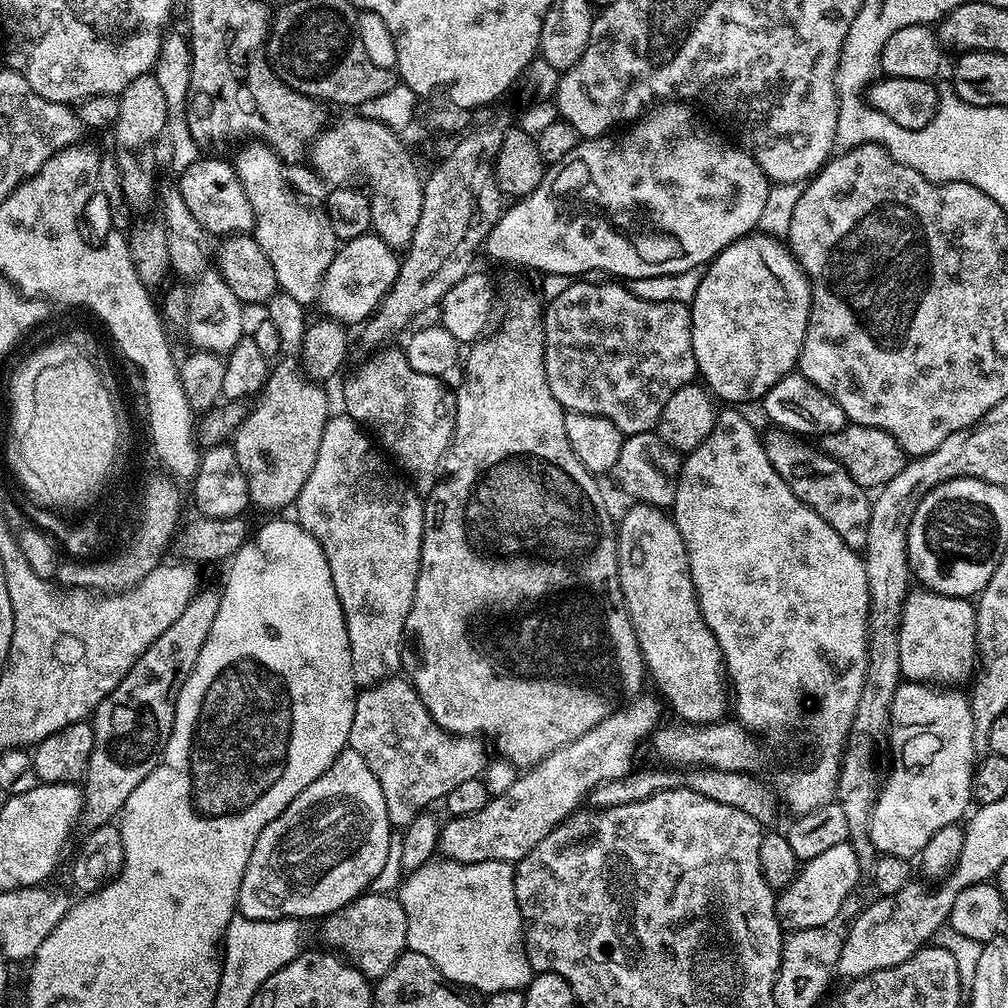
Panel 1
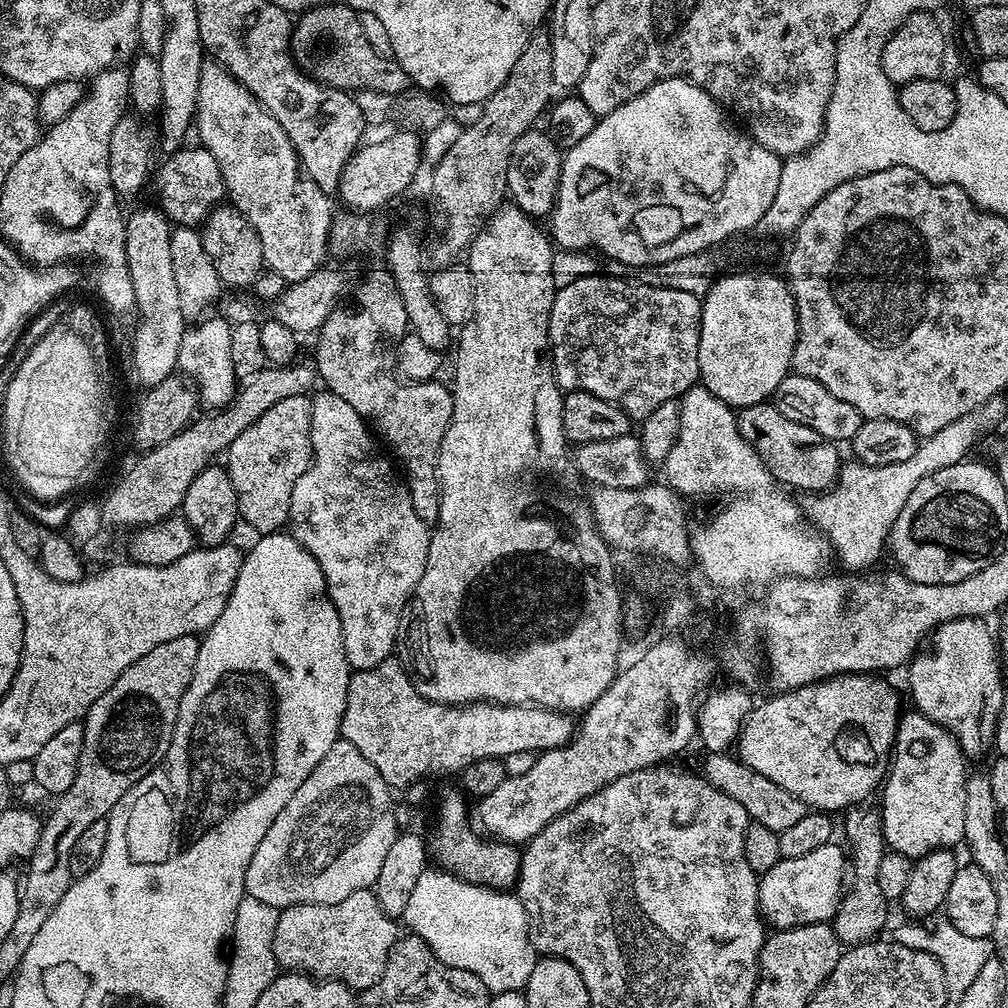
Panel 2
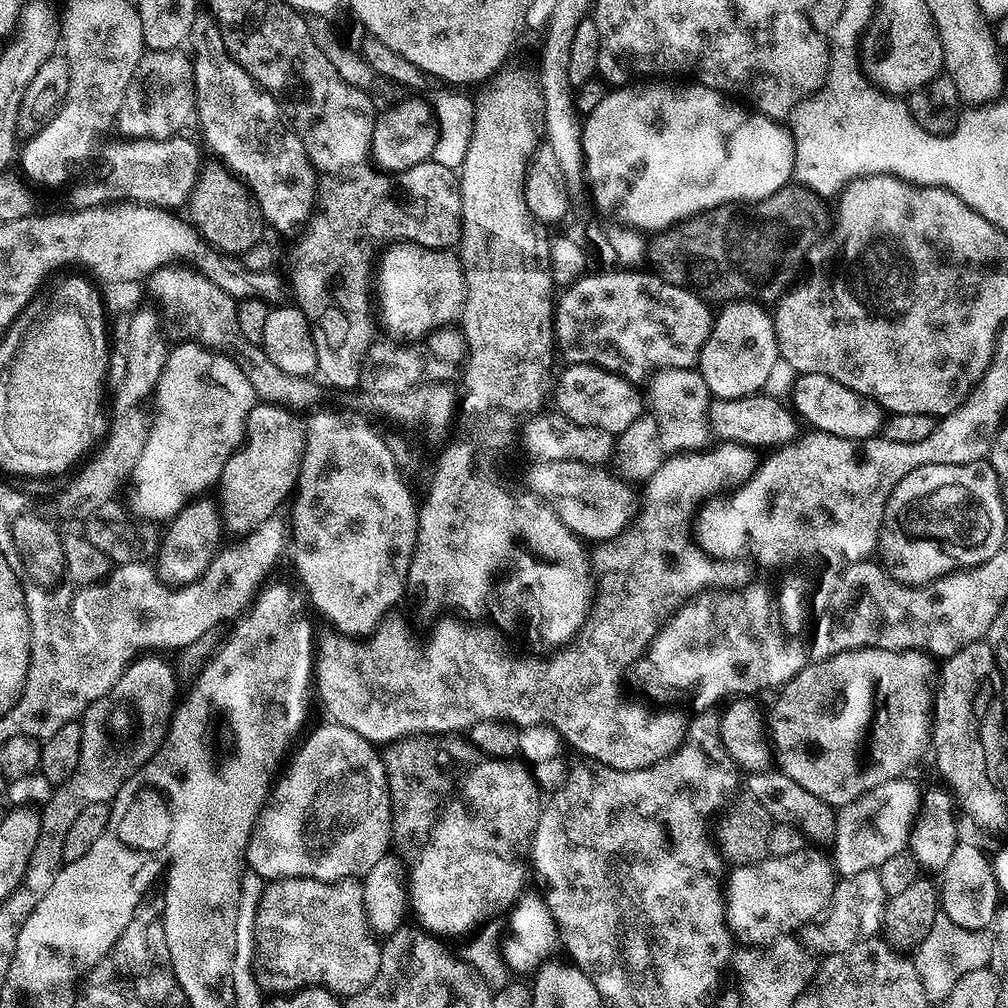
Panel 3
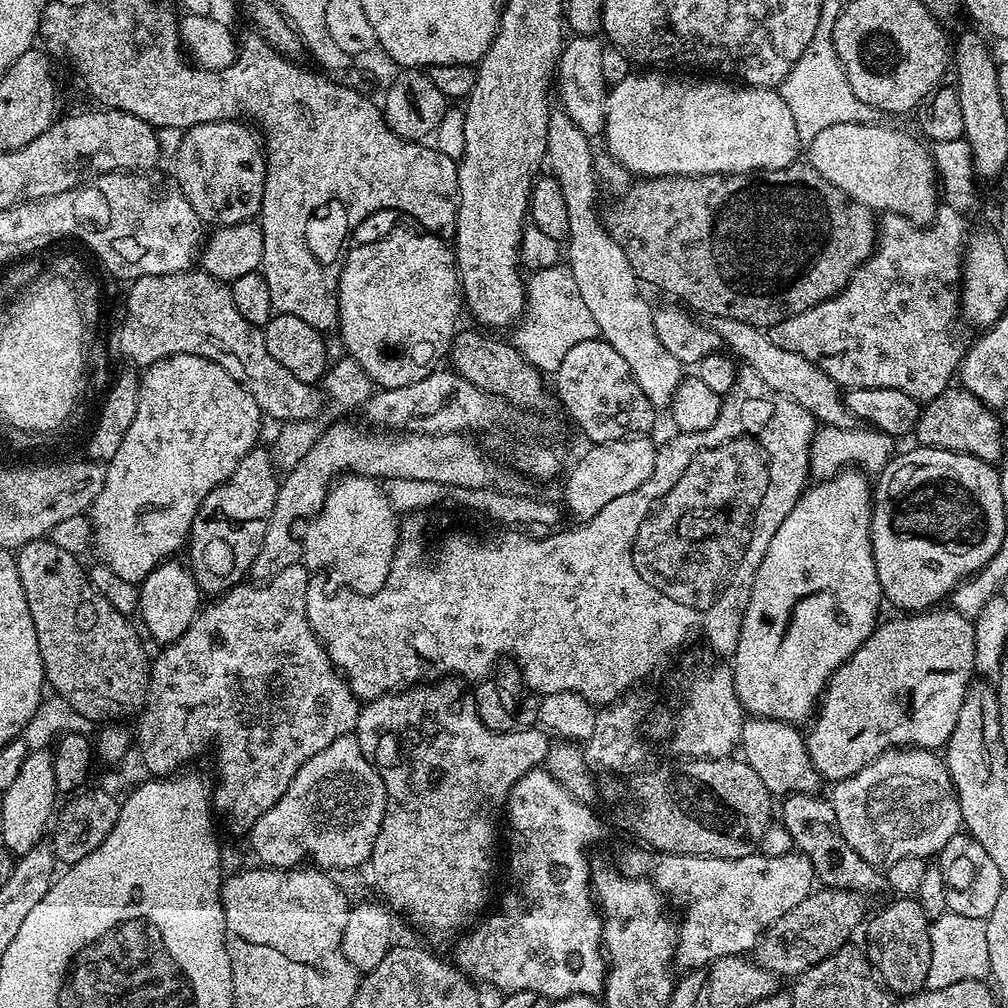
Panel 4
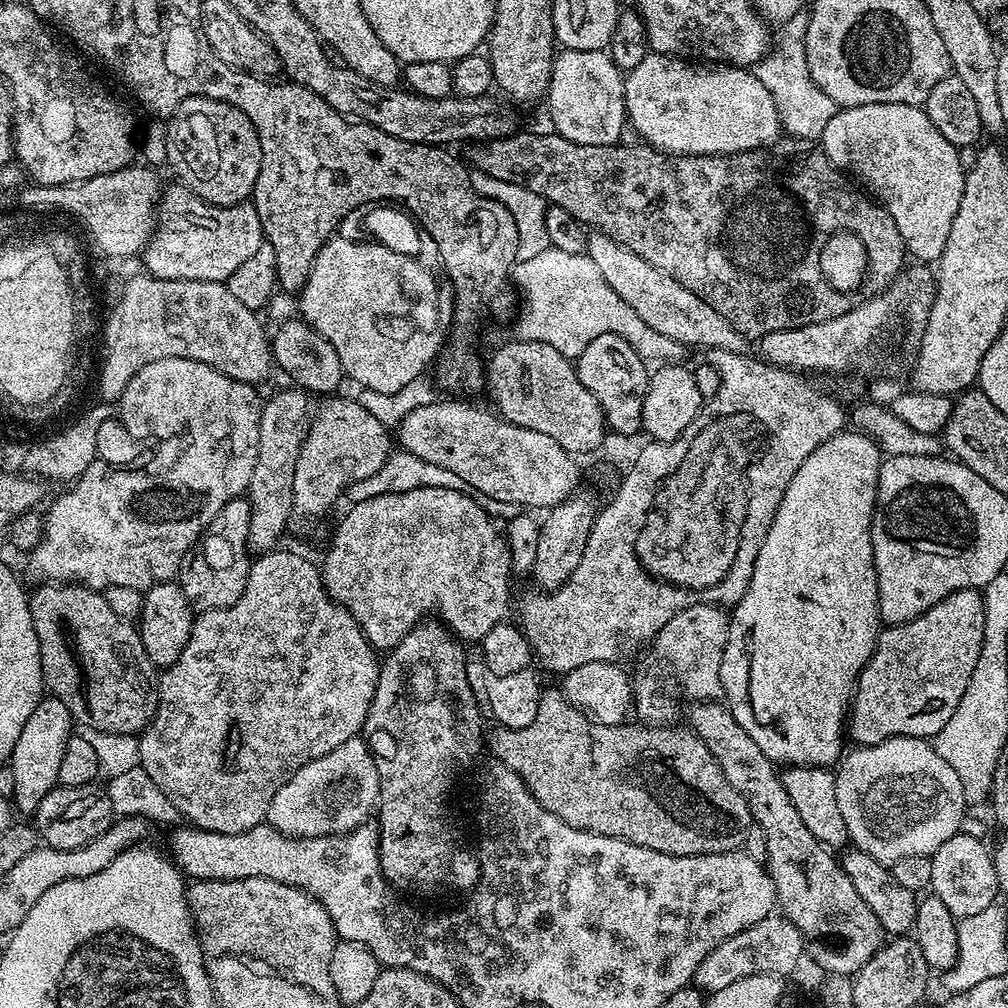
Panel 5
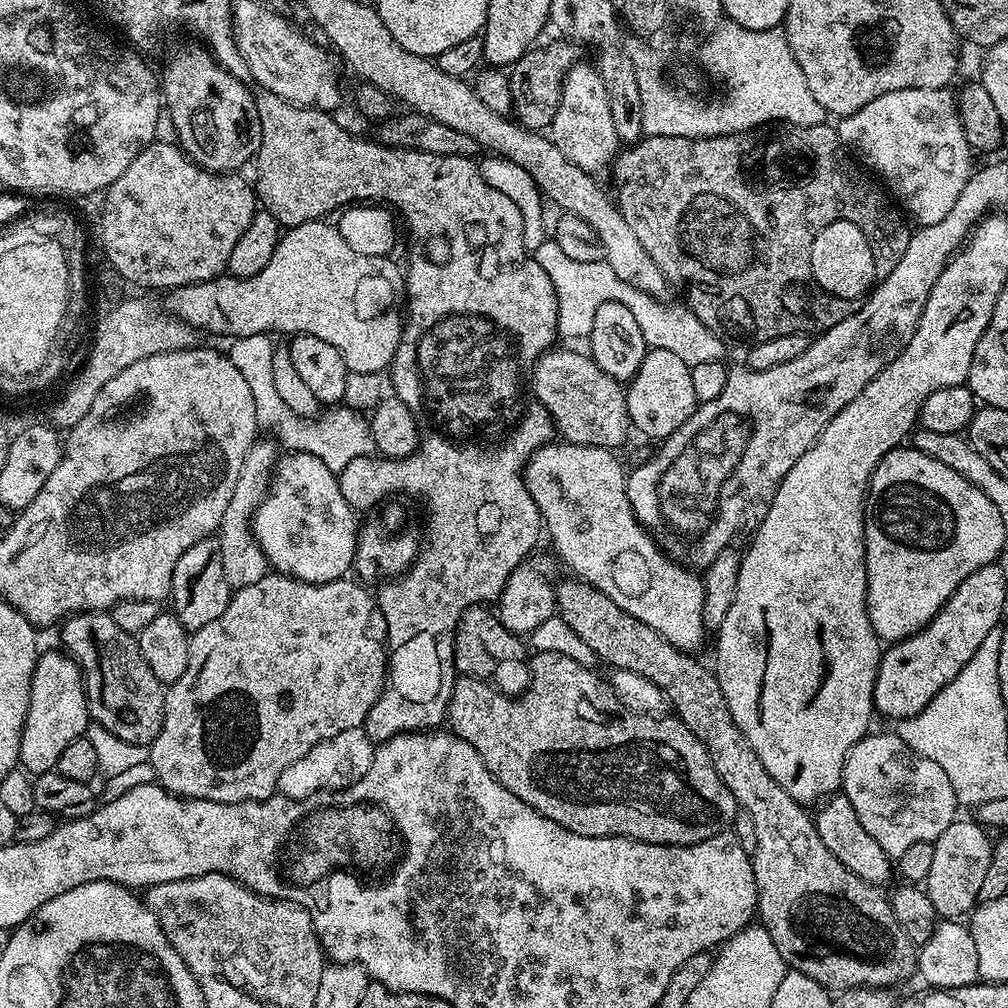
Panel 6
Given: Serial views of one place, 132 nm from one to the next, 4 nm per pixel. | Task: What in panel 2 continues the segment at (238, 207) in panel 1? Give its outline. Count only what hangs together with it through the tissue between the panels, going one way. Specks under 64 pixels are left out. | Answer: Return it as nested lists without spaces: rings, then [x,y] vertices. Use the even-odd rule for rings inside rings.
[[[204,147],[186,149],[171,153],[168,160],[160,168],[160,173],[155,173],[156,196],[158,207],[173,225],[185,228],[196,228],[203,225],[204,219],[217,208],[225,199],[224,179],[222,170],[218,170],[218,162],[214,162],[214,154],[210,154]]]

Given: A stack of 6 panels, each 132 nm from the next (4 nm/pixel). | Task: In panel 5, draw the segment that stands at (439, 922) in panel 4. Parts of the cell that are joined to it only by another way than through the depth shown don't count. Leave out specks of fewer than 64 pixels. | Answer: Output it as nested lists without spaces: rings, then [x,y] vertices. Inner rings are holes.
[[[428,618],[423,622],[414,625],[396,643],[395,648],[387,653],[388,657],[383,657],[380,666],[380,677],[378,678],[378,686],[376,693],[372,699],[372,705],[368,711],[368,717],[364,723],[363,739],[367,740],[368,748],[372,751],[372,755],[376,757],[376,769],[378,770],[378,778],[380,779],[380,799],[378,801],[378,816],[380,812],[380,824],[378,823],[378,831],[380,834],[380,865],[382,866],[382,874],[388,879],[388,883],[397,889],[417,888],[420,892],[436,892],[439,888],[445,888],[448,892],[467,893],[475,888],[480,880],[480,861],[475,855],[472,856],[468,852],[460,852],[460,844],[456,841],[456,836],[452,833],[452,828],[448,825],[448,795],[452,792],[452,783],[456,780],[456,775],[467,766],[468,760],[472,760],[479,754],[480,748],[482,752],[482,736],[479,736],[480,724],[476,721],[475,707],[472,708],[452,708],[452,704],[456,704],[459,700],[472,700],[472,691],[470,690],[470,682],[466,678],[466,652],[461,641],[457,640],[447,627],[439,619]]]

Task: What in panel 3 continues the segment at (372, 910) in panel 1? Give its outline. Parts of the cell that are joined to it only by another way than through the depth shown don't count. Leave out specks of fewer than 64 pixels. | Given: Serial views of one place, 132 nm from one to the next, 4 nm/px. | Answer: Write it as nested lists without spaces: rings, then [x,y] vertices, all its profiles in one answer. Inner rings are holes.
[[[290,878],[264,885],[256,914],[254,973],[268,994],[291,994],[301,988],[324,988],[337,998],[357,996],[378,974],[380,944],[371,928],[362,902],[363,883],[359,879],[315,880]]]

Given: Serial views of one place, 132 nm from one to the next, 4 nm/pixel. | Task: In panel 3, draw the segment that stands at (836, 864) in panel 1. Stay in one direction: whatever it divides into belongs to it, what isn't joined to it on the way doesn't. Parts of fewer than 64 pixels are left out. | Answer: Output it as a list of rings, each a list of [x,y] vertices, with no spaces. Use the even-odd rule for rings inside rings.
[[[805,846],[802,850],[798,850],[798,854],[786,854],[786,858],[774,856],[761,860],[759,864],[742,864],[733,867],[729,876],[727,873],[726,883],[722,888],[724,918],[729,932],[741,945],[770,945],[785,933],[795,933],[801,926],[813,923],[831,905],[838,873],[833,868],[833,861],[820,852],[823,851]]]

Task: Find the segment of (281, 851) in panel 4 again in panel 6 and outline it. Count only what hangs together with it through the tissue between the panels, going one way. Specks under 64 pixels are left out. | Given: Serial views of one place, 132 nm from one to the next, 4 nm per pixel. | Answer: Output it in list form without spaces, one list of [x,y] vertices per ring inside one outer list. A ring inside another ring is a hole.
[[[363,727],[342,730],[342,734],[334,734],[334,738],[326,738],[326,742],[318,742],[314,750],[302,754],[298,762],[293,762],[292,765],[286,766],[286,770],[282,770],[278,785],[279,795],[289,796],[291,800],[304,800],[307,796],[347,788],[349,784],[362,778],[366,770],[370,770],[375,753],[374,741],[365,734]]]

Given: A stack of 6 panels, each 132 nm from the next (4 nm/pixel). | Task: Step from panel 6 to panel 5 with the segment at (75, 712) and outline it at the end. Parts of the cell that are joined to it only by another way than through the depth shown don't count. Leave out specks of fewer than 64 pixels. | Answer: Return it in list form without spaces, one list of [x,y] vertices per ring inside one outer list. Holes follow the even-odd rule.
[[[55,698],[40,699],[26,726],[22,726],[22,734],[18,734],[18,742],[14,742],[12,751],[10,767],[14,774],[14,790],[10,799],[17,813],[35,814],[42,798],[46,798],[48,791],[59,785],[58,769],[62,763],[62,753],[66,751],[66,742],[73,734],[74,721],[70,710],[66,710],[66,706]]]

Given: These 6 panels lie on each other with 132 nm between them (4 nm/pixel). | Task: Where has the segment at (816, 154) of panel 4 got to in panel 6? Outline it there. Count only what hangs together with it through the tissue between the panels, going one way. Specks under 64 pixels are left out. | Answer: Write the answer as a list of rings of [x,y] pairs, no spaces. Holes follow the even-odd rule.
[[[951,87],[890,90],[890,94],[882,94],[882,98],[866,102],[862,110],[843,117],[838,124],[840,141],[844,147],[854,153],[861,165],[867,166],[883,181],[893,197],[900,196],[899,203],[903,211],[913,221],[916,219],[915,223],[920,226],[942,222],[942,218],[950,214],[954,202],[958,202],[958,194],[962,194],[962,186],[966,186],[968,177],[974,171],[974,153],[966,142],[960,112],[956,109],[956,96],[952,91]]]

